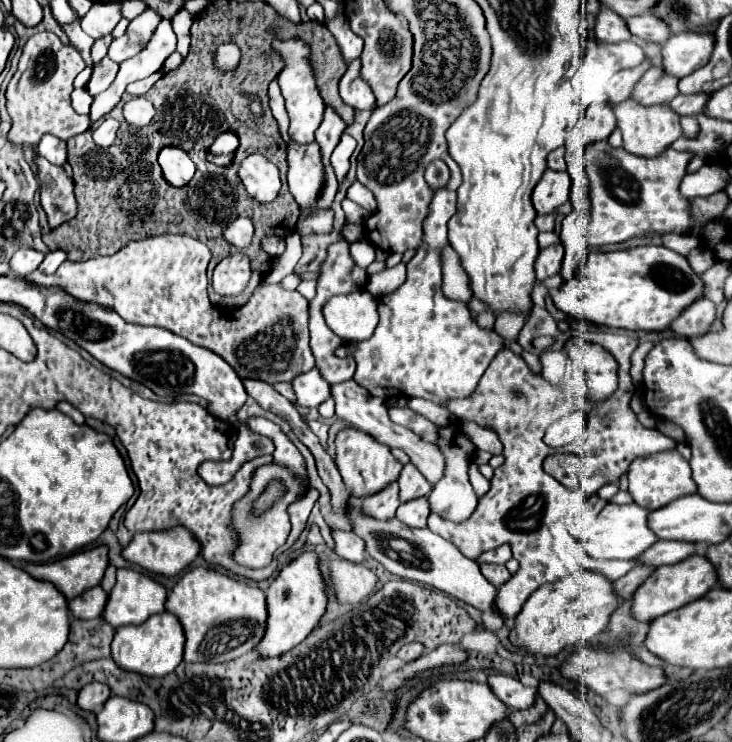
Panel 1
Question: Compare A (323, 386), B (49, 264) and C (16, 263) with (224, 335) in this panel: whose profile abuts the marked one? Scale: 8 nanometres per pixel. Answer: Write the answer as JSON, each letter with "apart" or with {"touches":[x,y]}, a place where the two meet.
{"A":{"touches":[304,371]},"B":{"touches":[54,272]},"C":{"touches":[30,273]}}

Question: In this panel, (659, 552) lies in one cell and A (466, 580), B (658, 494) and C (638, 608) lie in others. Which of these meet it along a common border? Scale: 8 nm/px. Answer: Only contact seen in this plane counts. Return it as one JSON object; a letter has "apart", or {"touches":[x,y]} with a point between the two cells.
{"A":"apart","B":"apart","C":{"touches":[680,560]}}

